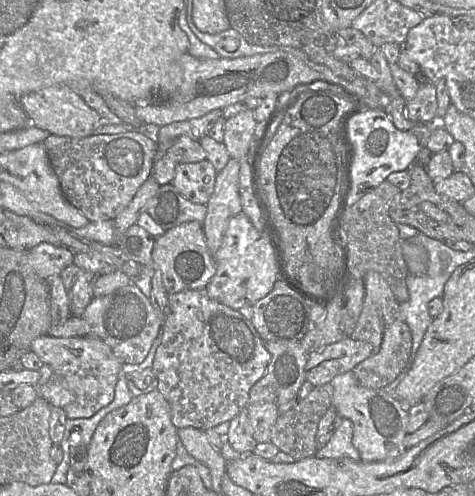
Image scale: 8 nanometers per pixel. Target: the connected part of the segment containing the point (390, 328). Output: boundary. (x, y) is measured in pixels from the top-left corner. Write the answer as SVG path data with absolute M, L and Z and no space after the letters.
M374 270L364 275L365 296L362 311L350 337L371 344L372 354L352 369L360 385L378 390L393 382L406 367L412 348L412 335L409 326L399 311L387 281Z

